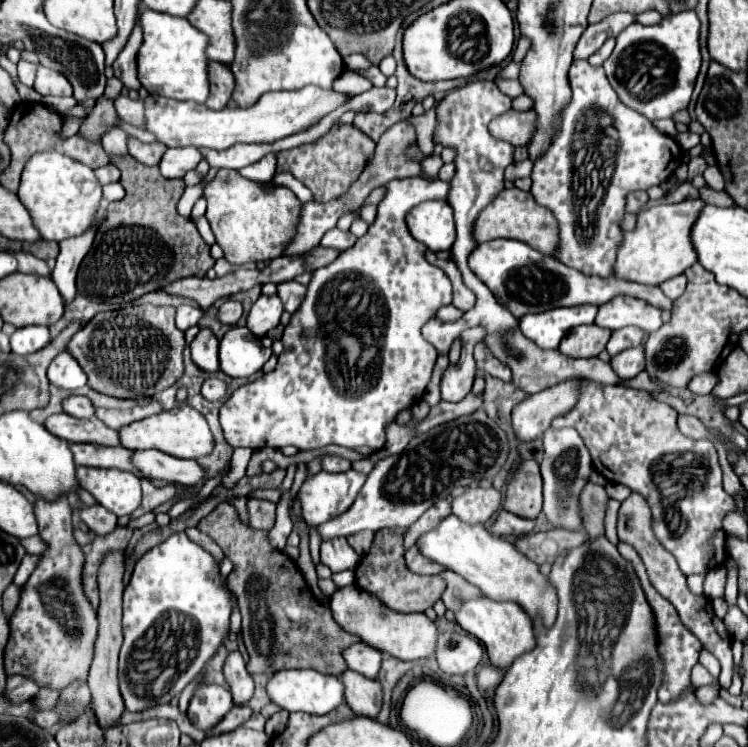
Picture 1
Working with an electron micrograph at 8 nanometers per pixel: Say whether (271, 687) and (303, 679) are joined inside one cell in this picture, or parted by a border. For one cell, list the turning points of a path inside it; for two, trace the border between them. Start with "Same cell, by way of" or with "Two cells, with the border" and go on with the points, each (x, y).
Same cell, by way of (287, 685)

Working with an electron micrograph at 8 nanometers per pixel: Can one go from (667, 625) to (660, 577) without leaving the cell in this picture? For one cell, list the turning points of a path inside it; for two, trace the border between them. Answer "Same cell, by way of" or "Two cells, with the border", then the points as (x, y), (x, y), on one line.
Two cells, with the border (641, 558), (651, 585), (658, 591), (658, 594), (661, 594), (663, 598), (666, 598), (666, 600), (669, 600), (674, 605), (682, 624), (694, 634)

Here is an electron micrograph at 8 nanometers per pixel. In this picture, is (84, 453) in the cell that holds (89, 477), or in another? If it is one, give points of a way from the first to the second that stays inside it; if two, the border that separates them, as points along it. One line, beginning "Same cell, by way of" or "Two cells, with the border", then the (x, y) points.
Two cells, with the border (77, 467), (87, 466), (96, 468), (117, 468), (118, 470), (125, 470), (126, 472), (134, 473), (141, 481)

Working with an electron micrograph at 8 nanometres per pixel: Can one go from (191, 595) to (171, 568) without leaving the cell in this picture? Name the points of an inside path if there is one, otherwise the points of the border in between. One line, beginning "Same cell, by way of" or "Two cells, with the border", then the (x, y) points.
Same cell, by way of (183, 581)

